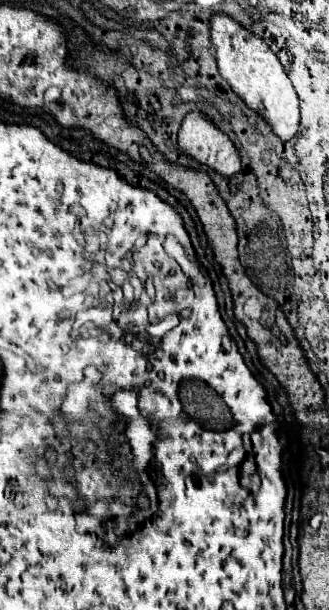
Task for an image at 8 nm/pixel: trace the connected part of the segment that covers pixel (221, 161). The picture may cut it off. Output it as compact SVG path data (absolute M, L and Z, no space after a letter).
M199 112L183 118L177 146L181 154L215 170L223 178L233 178L241 170L239 152L233 142Z

